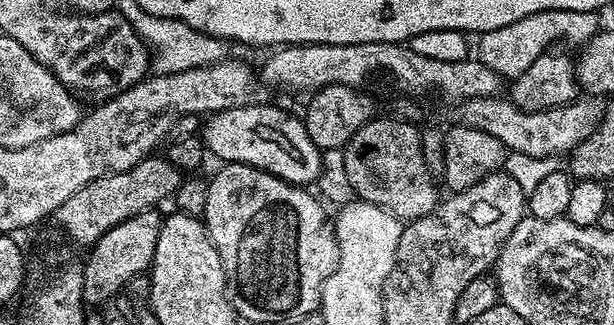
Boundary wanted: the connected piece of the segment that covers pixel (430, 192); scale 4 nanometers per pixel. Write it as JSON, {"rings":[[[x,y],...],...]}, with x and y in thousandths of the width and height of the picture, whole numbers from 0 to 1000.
{"rings":[[[611,357],[588,385],[559,455],[560,502],[565,554],[586,618],[624,637],[668,683],[699,658],[712,631],[712,560],[689,486],[684,397],[671,372],[638,360]]]}

